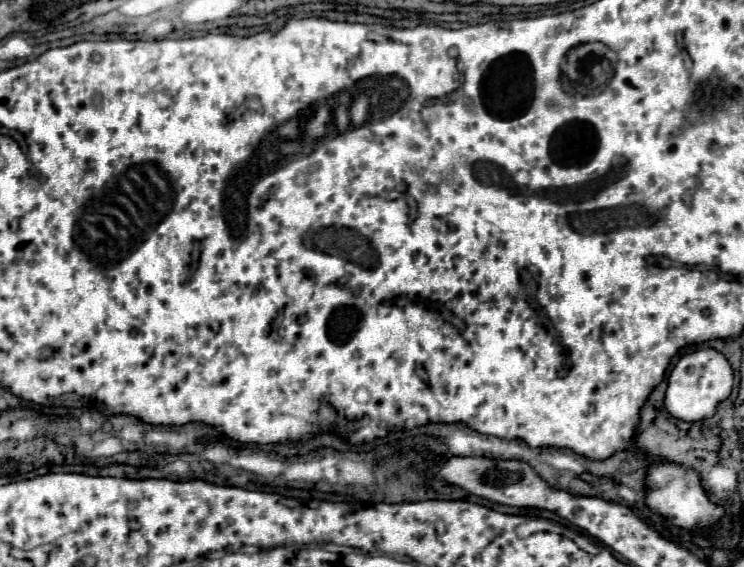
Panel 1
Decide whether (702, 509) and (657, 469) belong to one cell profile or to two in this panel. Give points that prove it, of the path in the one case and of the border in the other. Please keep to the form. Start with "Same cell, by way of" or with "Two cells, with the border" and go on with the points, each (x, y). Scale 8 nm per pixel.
Same cell, by way of (682, 503), (679, 481)

